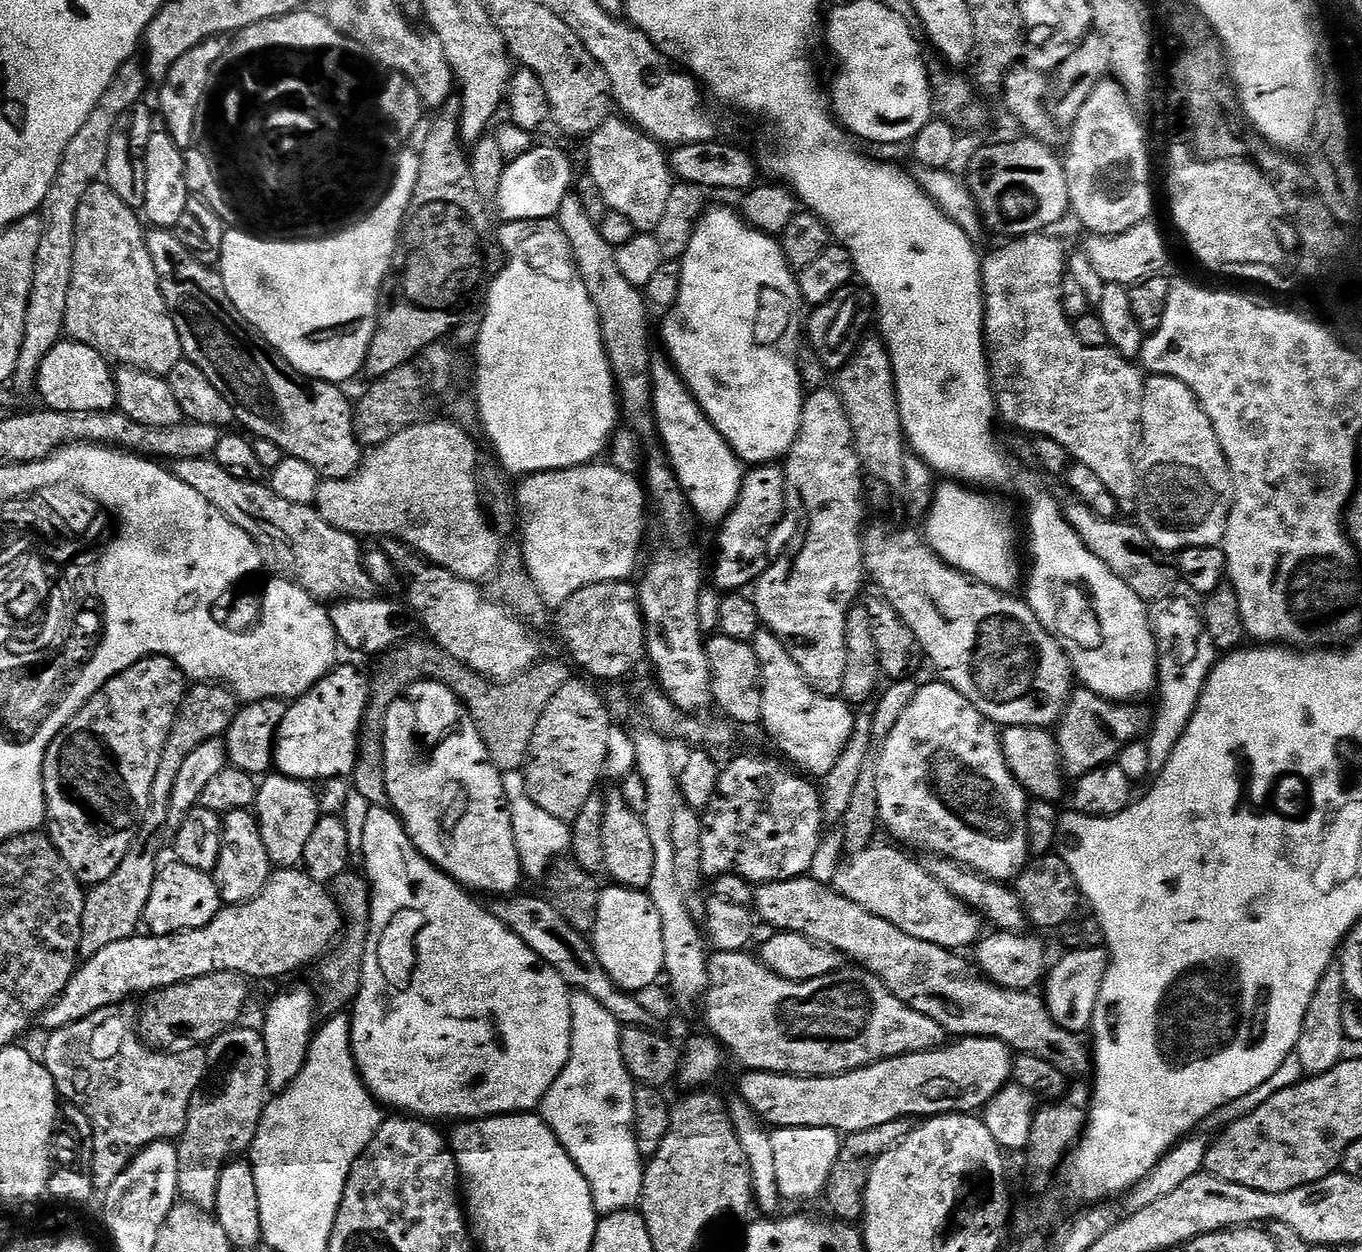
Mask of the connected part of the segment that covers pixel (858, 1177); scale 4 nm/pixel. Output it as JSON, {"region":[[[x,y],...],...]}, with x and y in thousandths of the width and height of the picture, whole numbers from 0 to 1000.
{"region":[[[670,892],[659,893],[656,896],[651,896],[648,899],[639,899],[639,903],[623,904],[617,911],[615,925],[612,925],[612,935],[609,935],[609,941],[604,953],[604,958],[608,961],[612,972],[620,977],[628,978],[634,970],[634,951],[637,943],[639,928],[653,919],[660,911],[664,911],[673,902],[673,895]]]}

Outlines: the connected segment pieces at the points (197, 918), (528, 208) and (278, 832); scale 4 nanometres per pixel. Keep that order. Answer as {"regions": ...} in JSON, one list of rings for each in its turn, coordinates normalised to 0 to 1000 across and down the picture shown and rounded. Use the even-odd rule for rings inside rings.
{"regions":[[[[131,688],[126,689],[121,689],[115,696],[113,711],[110,711],[110,720],[107,720],[104,732],[105,740],[112,748],[124,748],[151,740],[163,724],[160,708],[153,697],[140,695],[140,692]]],[[[395,115],[377,125],[372,130],[364,156],[369,175],[374,178],[406,175],[419,154],[422,141],[416,123],[407,117]]],[[[205,618],[195,619],[190,624],[186,648],[195,682],[198,682],[198,688],[203,693],[216,693],[222,688],[225,673],[228,673],[228,666],[231,666],[236,651],[235,639],[229,629],[231,629],[227,624]]]]}

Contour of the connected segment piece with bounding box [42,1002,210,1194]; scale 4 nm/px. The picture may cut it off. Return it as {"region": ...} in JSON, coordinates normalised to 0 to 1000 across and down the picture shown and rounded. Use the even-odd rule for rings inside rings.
{"region":[[[92,800],[66,810],[60,816],[54,816],[48,821],[40,822],[32,834],[31,846],[34,855],[41,865],[41,871],[50,882],[57,883],[63,893],[66,893],[68,903],[68,933],[66,938],[68,950],[76,954],[84,947],[87,938],[95,931],[97,926],[107,915],[117,911],[128,911],[137,903],[137,893],[141,876],[145,875],[147,865],[153,856],[154,843],[149,836],[119,840],[109,837],[103,830],[101,823],[101,805],[99,801]]]}

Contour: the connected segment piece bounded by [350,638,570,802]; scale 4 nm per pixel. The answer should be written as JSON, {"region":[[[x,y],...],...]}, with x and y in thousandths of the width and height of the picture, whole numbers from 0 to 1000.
{"region":[[[314,510],[297,511],[287,521],[281,522],[278,530],[279,531],[276,534],[276,541],[274,539],[272,543],[270,566],[267,568],[267,577],[264,579],[264,600],[261,602],[261,613],[257,621],[260,632],[272,641],[282,641],[285,638],[282,617],[282,577],[288,562],[297,555],[301,547],[306,546],[308,543],[327,546],[342,563],[358,597],[358,601],[361,603],[361,608],[368,617],[371,617],[383,616],[388,609],[392,580],[395,580],[395,573],[398,573],[398,567],[401,567],[404,558],[407,558],[407,554],[410,554],[410,551],[413,551],[419,542],[416,530],[414,531],[411,527],[399,526],[376,543],[359,543],[327,522],[327,519]]]}

